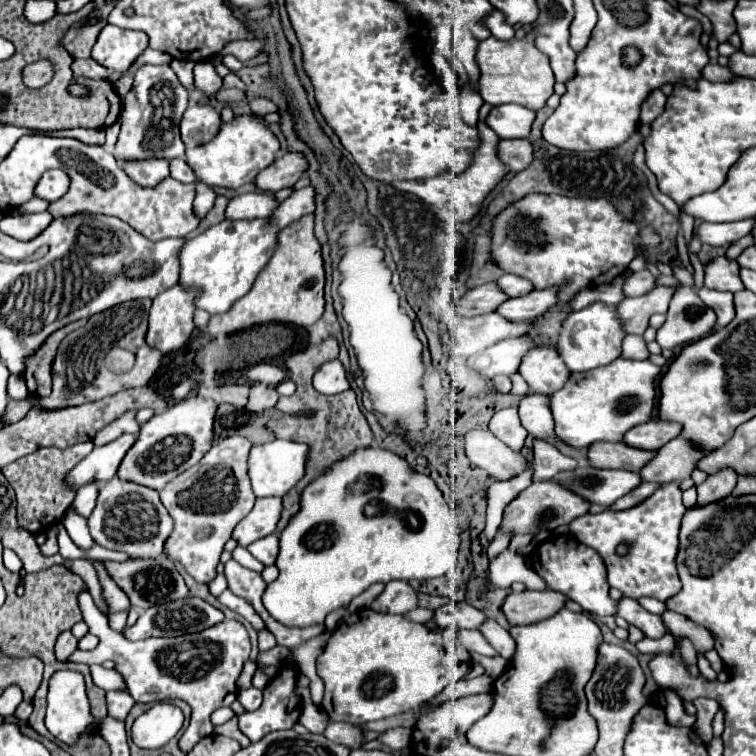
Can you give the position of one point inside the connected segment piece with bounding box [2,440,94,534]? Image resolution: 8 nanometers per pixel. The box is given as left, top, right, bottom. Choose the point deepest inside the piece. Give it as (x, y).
(41, 498)

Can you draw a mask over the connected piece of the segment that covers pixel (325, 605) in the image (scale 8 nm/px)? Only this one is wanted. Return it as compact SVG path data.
M362 447L334 463L334 467L326 467L322 475L304 487L300 511L280 533L280 555L276 559L280 575L266 587L262 601L266 611L282 625L300 629L324 625L330 611L346 607L352 597L372 583L446 575L458 563L458 547L460 529L456 517L432 477L412 471L408 461L390 449Z

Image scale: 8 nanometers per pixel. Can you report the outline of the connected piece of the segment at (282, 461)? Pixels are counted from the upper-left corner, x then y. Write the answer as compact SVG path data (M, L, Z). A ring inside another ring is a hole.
M274 439L264 445L254 445L250 449L250 461L248 461L248 475L250 475L254 495L256 497L282 497L284 493L288 493L304 475L306 453L308 453L308 447L304 443L286 441L286 439Z

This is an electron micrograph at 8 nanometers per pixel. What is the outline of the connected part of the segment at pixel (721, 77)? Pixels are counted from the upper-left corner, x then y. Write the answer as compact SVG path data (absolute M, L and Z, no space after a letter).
M706 65L702 69L702 77L708 81L730 81L734 77L734 73L726 67L720 67L720 65Z

